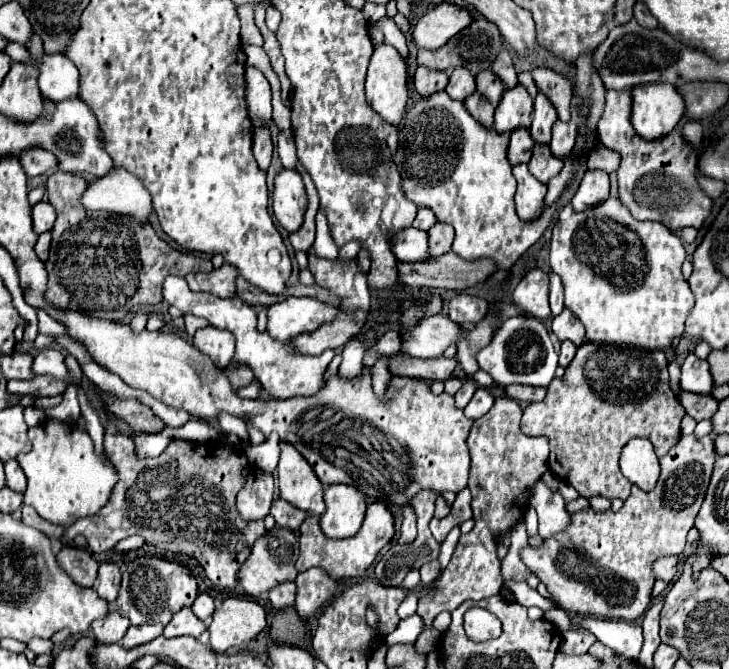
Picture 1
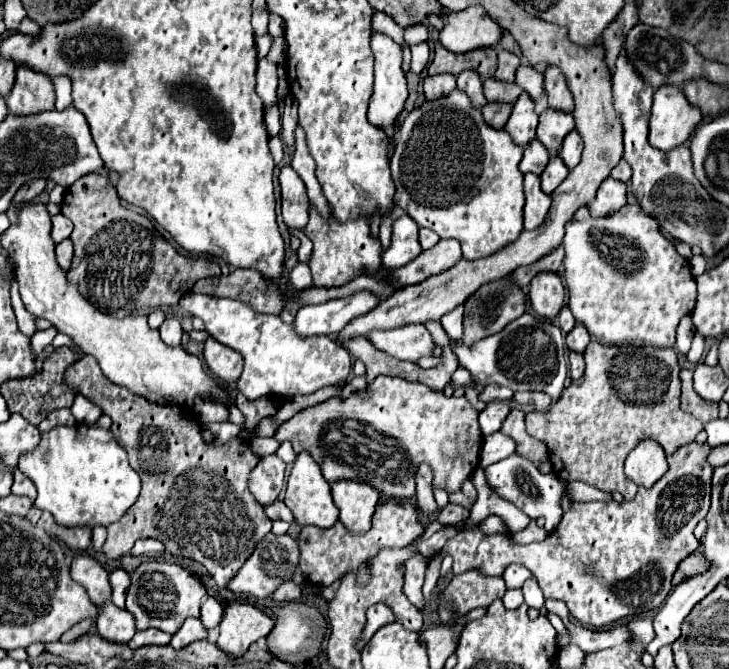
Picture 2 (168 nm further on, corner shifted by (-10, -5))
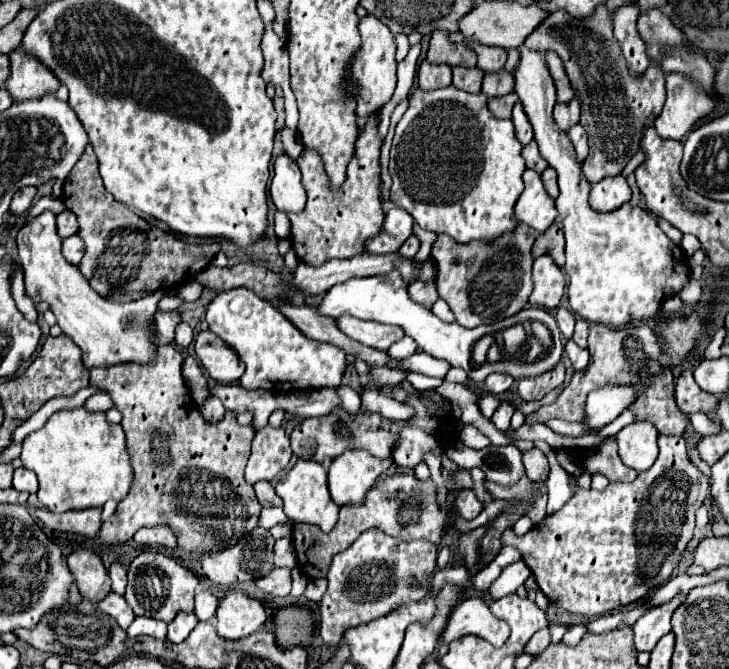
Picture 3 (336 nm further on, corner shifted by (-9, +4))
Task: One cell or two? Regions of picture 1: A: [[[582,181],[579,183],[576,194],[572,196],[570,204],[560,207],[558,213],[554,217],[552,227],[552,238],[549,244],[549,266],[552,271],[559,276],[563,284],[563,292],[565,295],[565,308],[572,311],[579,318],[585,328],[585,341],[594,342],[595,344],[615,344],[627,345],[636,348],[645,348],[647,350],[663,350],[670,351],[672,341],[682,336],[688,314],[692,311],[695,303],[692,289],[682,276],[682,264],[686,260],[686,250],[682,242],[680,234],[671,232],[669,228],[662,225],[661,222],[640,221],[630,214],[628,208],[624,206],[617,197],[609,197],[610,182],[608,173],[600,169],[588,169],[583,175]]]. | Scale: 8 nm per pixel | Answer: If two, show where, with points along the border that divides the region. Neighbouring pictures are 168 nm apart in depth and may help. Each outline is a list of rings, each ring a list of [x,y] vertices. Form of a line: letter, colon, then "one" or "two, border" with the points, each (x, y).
A: two, border (608, 197), (596, 205), (581, 211), (576, 211), (571, 206), (571, 203)

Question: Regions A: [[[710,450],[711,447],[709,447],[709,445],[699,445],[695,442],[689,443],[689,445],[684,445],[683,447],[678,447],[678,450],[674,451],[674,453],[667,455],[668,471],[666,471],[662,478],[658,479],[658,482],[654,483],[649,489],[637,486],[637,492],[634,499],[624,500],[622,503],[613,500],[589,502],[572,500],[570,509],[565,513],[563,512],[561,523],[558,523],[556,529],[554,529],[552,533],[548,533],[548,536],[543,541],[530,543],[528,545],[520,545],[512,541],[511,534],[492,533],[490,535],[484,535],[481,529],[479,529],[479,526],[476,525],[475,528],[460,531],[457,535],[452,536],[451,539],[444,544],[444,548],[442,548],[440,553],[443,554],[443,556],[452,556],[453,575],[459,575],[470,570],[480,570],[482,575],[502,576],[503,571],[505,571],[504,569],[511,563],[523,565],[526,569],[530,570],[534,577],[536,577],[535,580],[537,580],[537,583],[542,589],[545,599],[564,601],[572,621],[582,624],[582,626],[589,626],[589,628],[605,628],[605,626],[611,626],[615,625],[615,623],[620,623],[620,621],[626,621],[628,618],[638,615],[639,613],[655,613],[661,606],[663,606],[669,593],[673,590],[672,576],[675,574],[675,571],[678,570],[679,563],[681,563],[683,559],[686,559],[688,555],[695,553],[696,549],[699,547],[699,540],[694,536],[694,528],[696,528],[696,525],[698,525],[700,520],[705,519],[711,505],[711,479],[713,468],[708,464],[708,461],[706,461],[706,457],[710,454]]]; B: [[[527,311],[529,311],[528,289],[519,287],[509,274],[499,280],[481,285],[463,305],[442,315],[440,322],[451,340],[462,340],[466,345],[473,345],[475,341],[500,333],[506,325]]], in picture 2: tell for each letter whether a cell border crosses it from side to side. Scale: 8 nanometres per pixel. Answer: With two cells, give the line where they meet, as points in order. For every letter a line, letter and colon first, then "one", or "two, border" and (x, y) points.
A: one
B: two, border (463, 305), (462, 322), (461, 339)

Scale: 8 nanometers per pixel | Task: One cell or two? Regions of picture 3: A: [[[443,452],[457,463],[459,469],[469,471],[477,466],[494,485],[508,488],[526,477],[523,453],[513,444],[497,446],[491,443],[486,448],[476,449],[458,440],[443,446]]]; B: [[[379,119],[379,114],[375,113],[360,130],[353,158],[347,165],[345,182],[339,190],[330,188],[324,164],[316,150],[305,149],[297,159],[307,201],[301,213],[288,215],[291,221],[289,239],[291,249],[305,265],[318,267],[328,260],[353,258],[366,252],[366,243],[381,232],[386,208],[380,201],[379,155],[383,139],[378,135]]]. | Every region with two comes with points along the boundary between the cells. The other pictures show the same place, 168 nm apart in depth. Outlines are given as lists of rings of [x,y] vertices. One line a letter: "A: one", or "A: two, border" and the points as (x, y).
A: one
B: one

